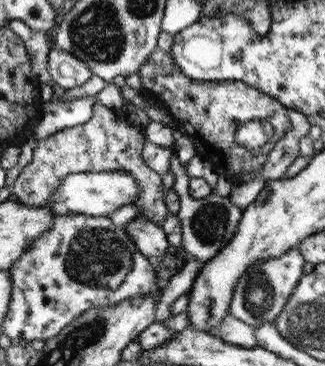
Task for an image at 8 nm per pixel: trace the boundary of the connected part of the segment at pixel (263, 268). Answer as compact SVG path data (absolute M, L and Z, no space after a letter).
M296 246L282 253L280 257L270 257L263 264L252 265L252 269L248 269L248 272L240 277L239 284L236 284L230 308L231 316L254 328L264 322L270 324L275 322L295 292L294 288L297 288L302 278L306 261L307 259Z

